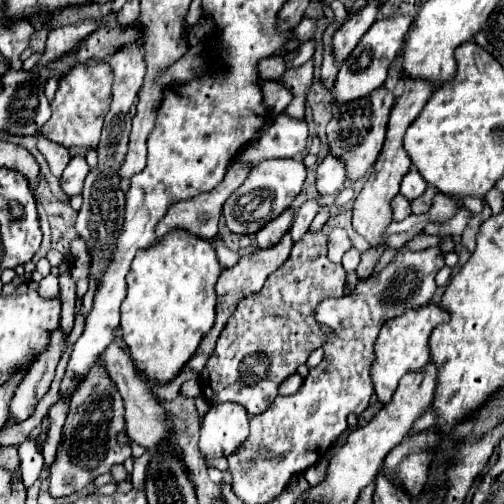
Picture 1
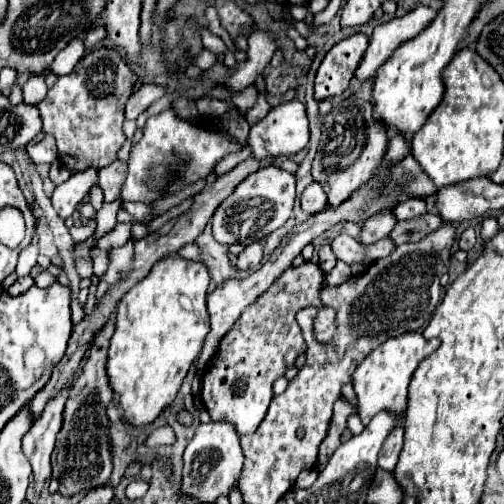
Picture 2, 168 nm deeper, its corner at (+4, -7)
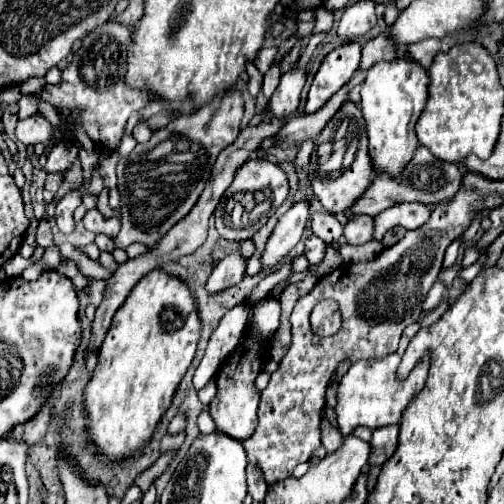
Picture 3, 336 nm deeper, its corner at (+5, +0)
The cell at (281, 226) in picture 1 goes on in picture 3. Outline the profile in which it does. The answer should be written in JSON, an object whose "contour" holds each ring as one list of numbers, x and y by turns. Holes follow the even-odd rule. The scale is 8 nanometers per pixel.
{"contour":[[239,250,227,254,211,272,205,288,209,294,219,294,235,284,239,284,245,276,245,260,239,256]]}

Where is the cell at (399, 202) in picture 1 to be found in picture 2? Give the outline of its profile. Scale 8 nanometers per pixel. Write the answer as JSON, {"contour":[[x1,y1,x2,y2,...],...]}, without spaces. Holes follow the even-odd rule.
{"contour":[[380,211,380,215,372,215,364,221,362,225,362,233,360,233,360,241,364,245,376,243,382,237,388,237,392,233,392,229,396,227,398,219,392,211]]}

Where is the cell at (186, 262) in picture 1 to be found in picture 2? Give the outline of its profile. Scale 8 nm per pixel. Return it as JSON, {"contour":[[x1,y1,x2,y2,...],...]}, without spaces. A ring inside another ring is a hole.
{"contour":[[174,255,160,259,160,263,120,299,116,307,116,333,110,339,108,351,108,377,128,423,146,425,174,401,182,379,200,355,210,331,206,311,210,281,204,263]]}

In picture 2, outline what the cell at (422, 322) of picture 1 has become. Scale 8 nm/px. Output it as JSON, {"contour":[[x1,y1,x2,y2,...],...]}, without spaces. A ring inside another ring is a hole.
{"contour":[[408,331,404,335,386,339,380,347,376,347,364,361,358,365,358,369,352,375,356,399,358,399,358,415,364,425,370,423,370,419,382,411,394,411,402,413,406,409,406,395,408,395,408,383,418,367,418,363,436,351,440,347,438,339,426,339,420,331]]}

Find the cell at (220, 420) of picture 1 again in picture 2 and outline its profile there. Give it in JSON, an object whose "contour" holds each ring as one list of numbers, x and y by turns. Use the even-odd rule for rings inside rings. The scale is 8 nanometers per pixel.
{"contour":[[200,423,184,451,182,491,198,503,214,503,220,495,228,495,230,487,238,483,242,463,244,453,240,449,240,435,230,427,230,423]]}

